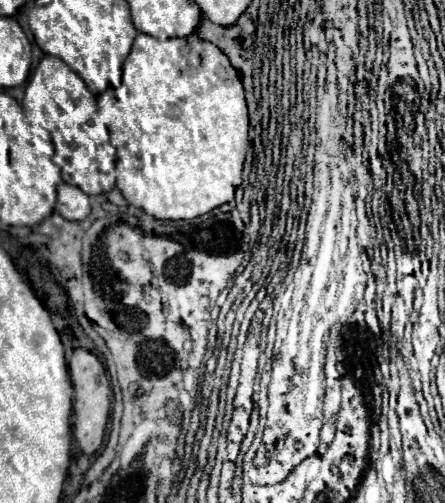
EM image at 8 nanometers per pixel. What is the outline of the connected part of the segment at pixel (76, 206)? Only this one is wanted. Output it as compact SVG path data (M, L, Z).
M62 182L58 186L58 200L54 210L66 220L84 220L90 214L90 202L78 186Z

